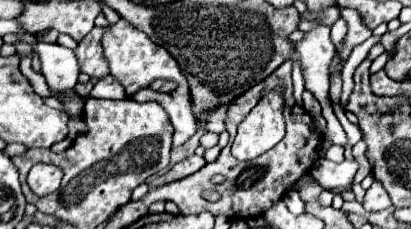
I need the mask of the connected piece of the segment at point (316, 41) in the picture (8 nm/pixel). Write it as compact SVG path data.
M315 26L311 28L309 32L305 32L305 36L293 44L295 52L299 54L299 62L301 62L301 70L303 70L303 78L305 78L305 90L309 90L317 100L319 104L323 106L323 116L327 120L327 132L325 132L325 138L331 142L331 144L339 144L345 148L345 159L353 160L352 146L347 142L347 136L339 124L339 120L335 118L333 114L333 108L331 108L331 100L329 100L329 68L331 68L331 62L333 62L333 56L335 56L335 46L329 38L329 26Z

